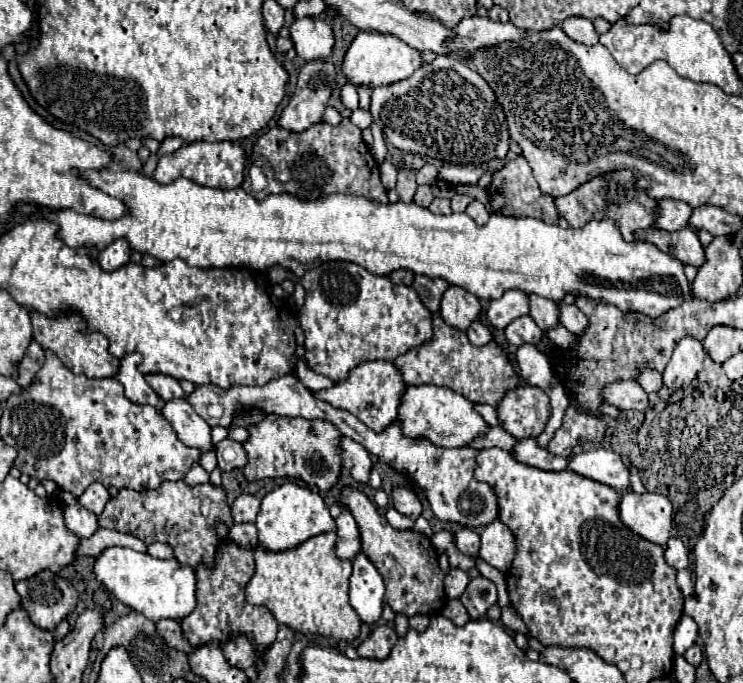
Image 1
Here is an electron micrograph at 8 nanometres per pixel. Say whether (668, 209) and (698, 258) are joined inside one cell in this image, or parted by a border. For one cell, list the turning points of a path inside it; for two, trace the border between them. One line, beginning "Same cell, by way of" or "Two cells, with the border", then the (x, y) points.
Two cells, with the border (654, 227), (660, 228), (661, 230), (667, 232), (675, 232), (675, 230), (681, 230), (681, 228), (688, 227)

